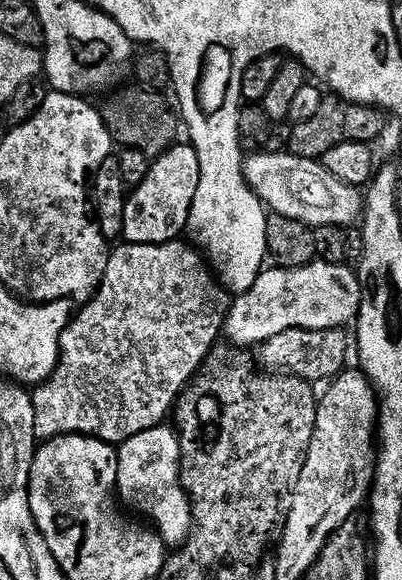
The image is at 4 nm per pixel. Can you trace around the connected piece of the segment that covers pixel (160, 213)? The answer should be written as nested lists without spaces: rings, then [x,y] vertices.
[[[178,142],[163,156],[157,157],[146,172],[146,177],[138,184],[138,189],[126,197],[124,210],[124,230],[122,236],[128,244],[167,244],[169,240],[179,239],[186,232],[186,223],[196,198],[196,186],[200,186],[200,158],[189,143]]]

